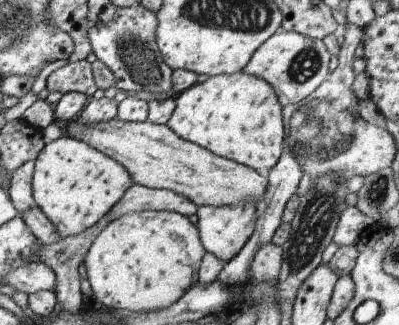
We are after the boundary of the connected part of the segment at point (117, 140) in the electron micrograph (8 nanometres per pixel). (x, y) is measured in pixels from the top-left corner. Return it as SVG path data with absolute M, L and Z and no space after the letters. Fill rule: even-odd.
M117 117L91 125L81 125L78 118L59 124L65 136L87 143L125 167L133 184L175 191L193 201L198 208L203 205L235 205L247 199L263 207L268 178L246 165L219 157L209 149L181 139L167 124L156 124L149 119L121 121Z

